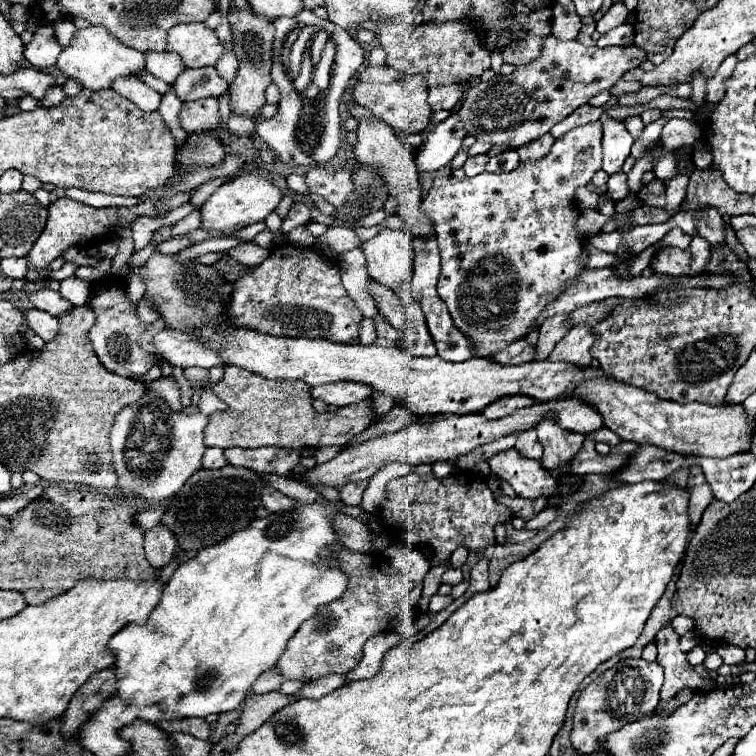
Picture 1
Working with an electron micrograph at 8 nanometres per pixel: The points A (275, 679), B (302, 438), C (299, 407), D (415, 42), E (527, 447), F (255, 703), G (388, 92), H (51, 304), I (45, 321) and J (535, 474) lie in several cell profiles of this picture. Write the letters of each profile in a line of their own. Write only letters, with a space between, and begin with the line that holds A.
A
B C
D
E
F
G
H
I
J

